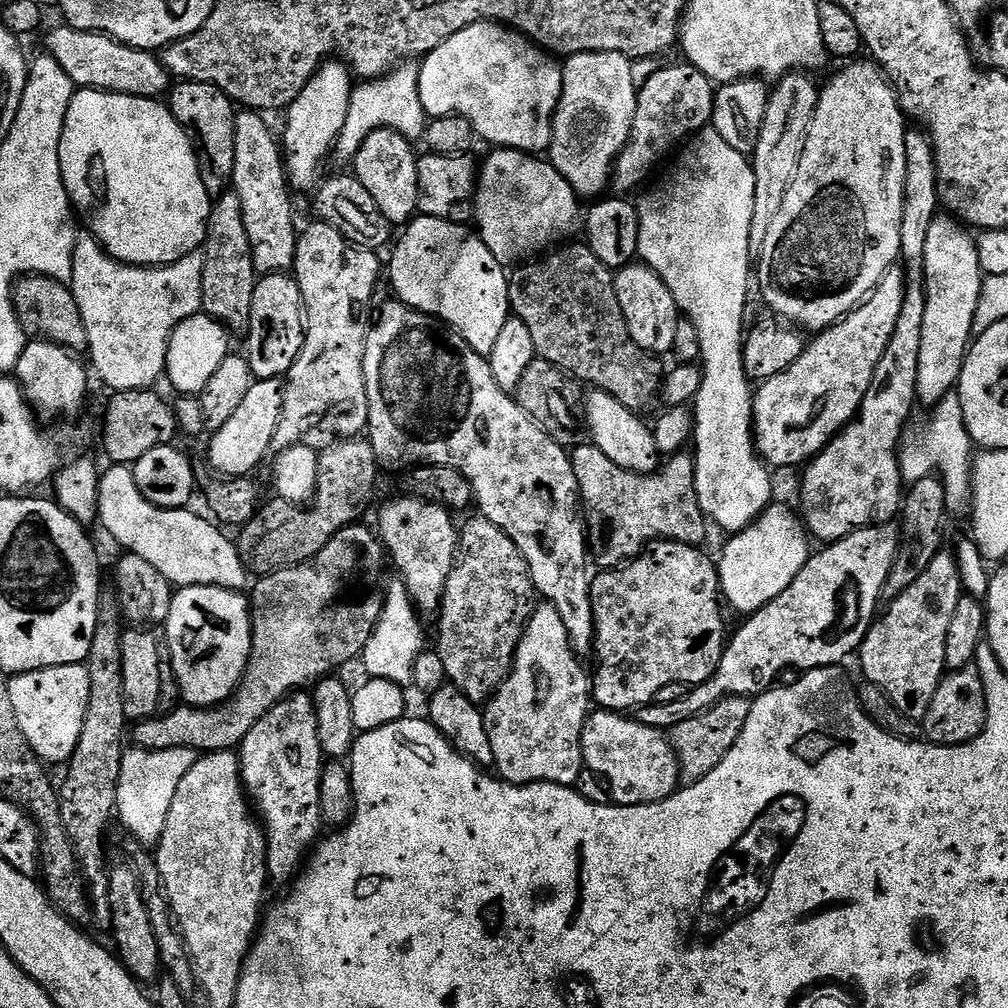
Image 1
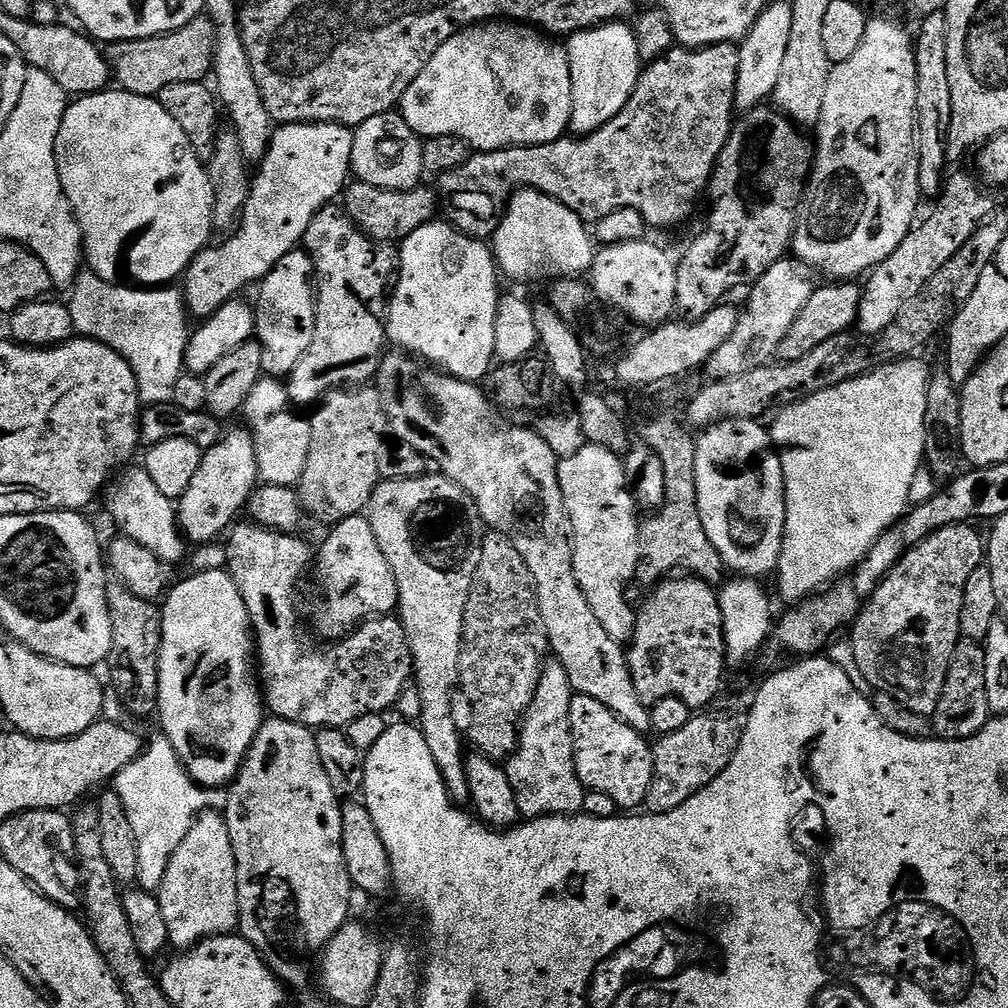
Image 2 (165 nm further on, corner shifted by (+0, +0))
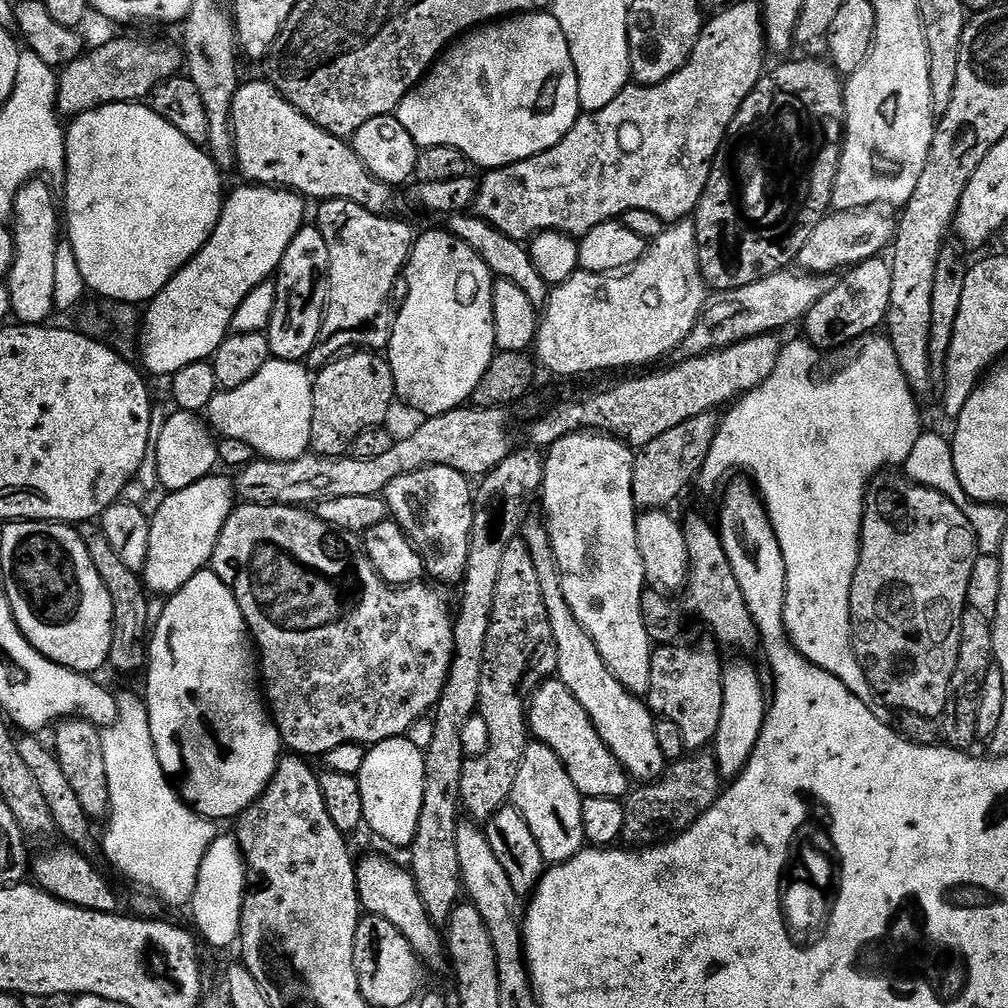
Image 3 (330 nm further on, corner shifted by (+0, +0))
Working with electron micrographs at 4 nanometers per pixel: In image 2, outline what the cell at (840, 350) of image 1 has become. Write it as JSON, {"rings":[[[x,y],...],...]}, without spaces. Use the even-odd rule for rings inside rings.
{"rings":[[[956,172],[944,181],[944,190],[938,197],[936,209],[913,227],[912,231],[902,238],[898,250],[890,254],[871,272],[867,273],[860,293],[860,309],[856,318],[859,331],[865,337],[875,338],[894,322],[898,310],[962,250],[962,246],[970,240],[970,234],[994,210],[992,200],[983,192],[981,181],[975,175],[967,176],[964,172]],[[973,176],[973,177],[972,177]],[[981,188],[981,189],[980,189]],[[921,223],[921,224],[920,224]],[[868,280],[868,281],[867,281]],[[864,332],[865,333],[864,333]],[[868,335],[868,336],[867,336]]]}

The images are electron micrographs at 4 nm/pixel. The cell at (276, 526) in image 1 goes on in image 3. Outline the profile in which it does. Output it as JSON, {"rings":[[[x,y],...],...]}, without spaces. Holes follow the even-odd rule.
{"rings":[[[356,350],[325,364],[312,381],[314,414],[312,415],[311,451],[318,456],[345,455],[352,443],[367,428],[385,423],[392,400],[397,399],[392,371],[387,359],[372,350]]]}

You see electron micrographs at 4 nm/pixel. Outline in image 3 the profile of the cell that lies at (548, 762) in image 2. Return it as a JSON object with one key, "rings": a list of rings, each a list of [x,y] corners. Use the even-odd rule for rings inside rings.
{"rings":[[[530,742],[526,746],[518,778],[514,778],[510,804],[519,810],[522,818],[526,818],[526,826],[530,826],[530,834],[534,834],[534,842],[538,842],[538,850],[542,850],[542,858],[549,865],[565,864],[585,847],[582,826],[584,801],[585,797],[580,795],[574,782],[570,782],[570,774],[566,774],[566,766],[562,766],[558,754],[554,754],[550,746]]]}

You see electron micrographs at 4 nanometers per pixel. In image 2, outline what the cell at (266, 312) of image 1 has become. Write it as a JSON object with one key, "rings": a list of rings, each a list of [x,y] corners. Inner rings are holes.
{"rings":[[[307,251],[286,254],[259,281],[260,297],[254,300],[256,330],[254,339],[262,346],[262,366],[272,378],[284,378],[298,366],[302,354],[314,342],[316,325],[316,263]]]}

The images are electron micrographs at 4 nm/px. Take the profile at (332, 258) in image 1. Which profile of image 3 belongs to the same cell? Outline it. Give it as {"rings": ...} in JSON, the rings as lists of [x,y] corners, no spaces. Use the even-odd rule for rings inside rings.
{"rings":[[[325,200],[319,205],[320,208],[316,212],[315,227],[319,228],[322,238],[326,238],[326,246],[330,246],[330,270],[328,271],[328,303],[324,310],[324,321],[320,327],[320,337],[316,339],[316,345],[312,347],[306,361],[307,367],[312,370],[319,370],[325,364],[329,364],[337,359],[341,354],[347,353],[349,350],[384,350],[387,349],[390,338],[392,337],[392,321],[394,319],[394,304],[392,308],[392,291],[396,288],[396,279],[401,279],[402,273],[405,271],[408,257],[412,255],[412,245],[414,243],[414,231],[408,224],[403,224],[400,220],[391,220],[391,215],[381,214],[379,212],[371,212],[362,206],[358,206],[358,202],[350,202],[349,200]]]}

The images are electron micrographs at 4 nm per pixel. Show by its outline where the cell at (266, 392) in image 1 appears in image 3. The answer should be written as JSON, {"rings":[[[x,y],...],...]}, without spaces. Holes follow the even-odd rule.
{"rings":[[[213,474],[194,482],[194,486],[186,486],[186,490],[168,492],[165,497],[150,516],[150,554],[142,573],[145,589],[160,598],[180,591],[194,574],[211,565],[218,534],[222,534],[222,526],[226,526],[234,507],[234,484],[231,479]]]}

